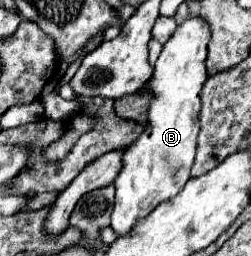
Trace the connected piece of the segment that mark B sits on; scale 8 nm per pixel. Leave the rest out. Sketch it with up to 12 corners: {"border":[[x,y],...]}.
{"border":[[208,24],[154,64],[146,128],[124,150],[112,228],[128,234],[190,180]]}

